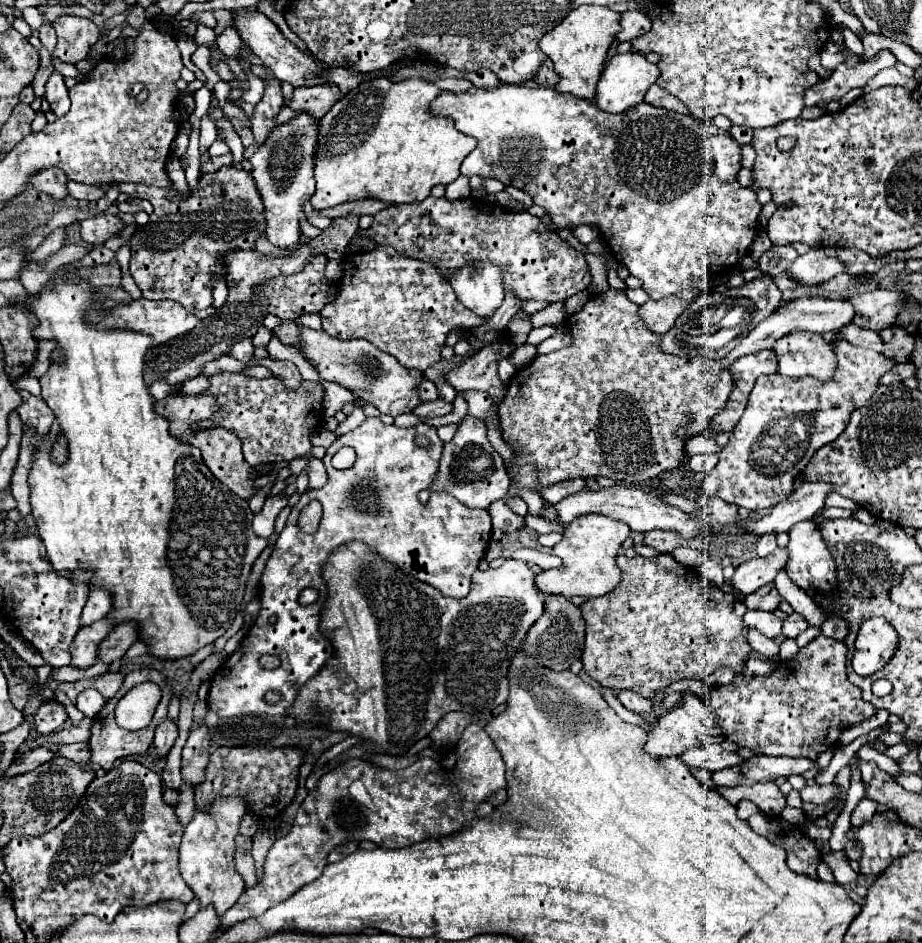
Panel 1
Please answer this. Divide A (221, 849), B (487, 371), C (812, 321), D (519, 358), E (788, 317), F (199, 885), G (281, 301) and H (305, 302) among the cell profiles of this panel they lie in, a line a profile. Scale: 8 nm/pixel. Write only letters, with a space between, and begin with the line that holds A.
A F
B
C E
D
G H

